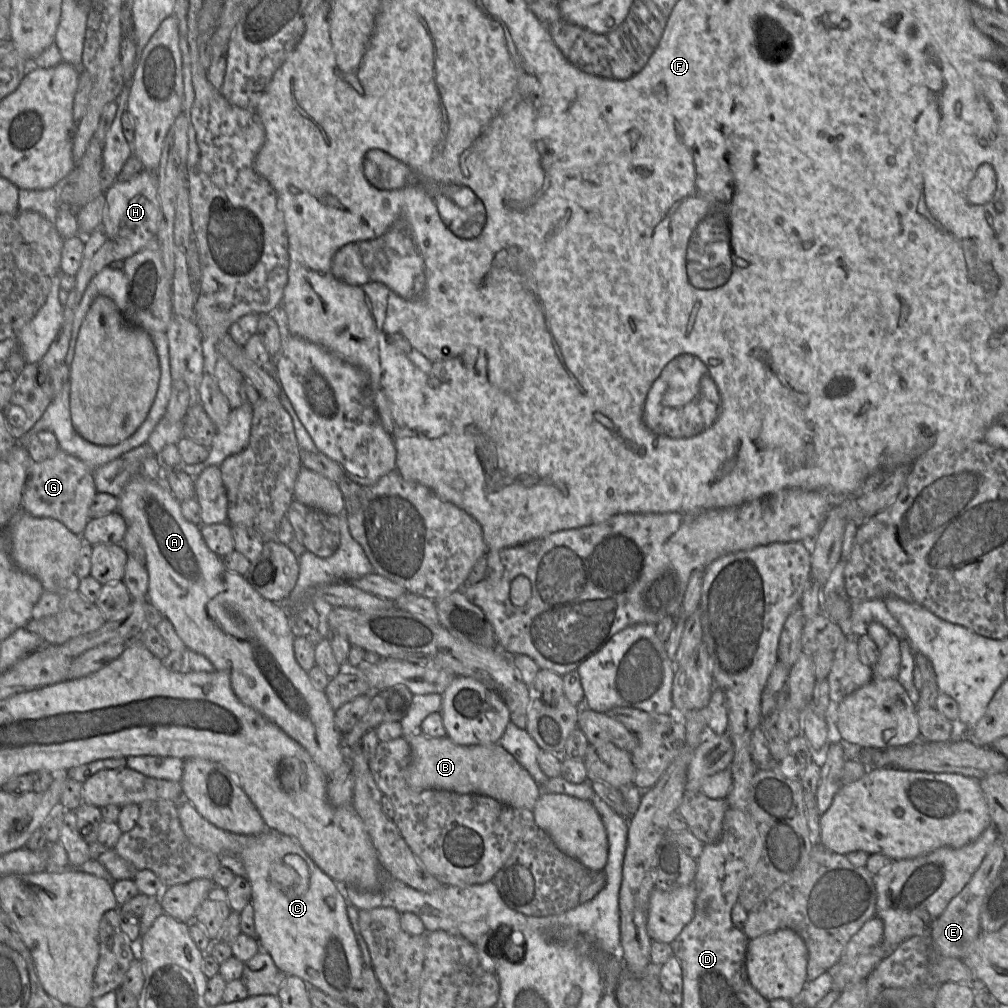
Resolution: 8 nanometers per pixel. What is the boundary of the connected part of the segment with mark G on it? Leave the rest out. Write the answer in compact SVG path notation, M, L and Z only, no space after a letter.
M61 449L41 462L32 462L22 494L22 509L37 518L52 518L63 523L72 533L82 536L91 503L97 494L92 470L80 459Z

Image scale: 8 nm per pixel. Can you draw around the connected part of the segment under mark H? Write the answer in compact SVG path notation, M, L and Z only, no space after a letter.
M144 169L128 181L116 180L105 191L106 204L102 221L98 227L85 237L85 249L80 269L75 276L75 286L68 292L68 301L63 309L61 329L49 347L46 355L38 362L39 366L51 377L52 371L65 363L68 352L75 312L83 294L92 280L111 263L137 254L150 241L157 240L160 221L160 202L158 197L158 177L156 171Z

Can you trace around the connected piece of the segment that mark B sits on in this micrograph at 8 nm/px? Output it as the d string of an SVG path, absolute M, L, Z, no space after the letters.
M421 733L406 740L411 749L407 784L413 791L434 789L478 794L515 808L531 810L543 793L529 772L498 743L463 746L454 743L448 736L434 738Z

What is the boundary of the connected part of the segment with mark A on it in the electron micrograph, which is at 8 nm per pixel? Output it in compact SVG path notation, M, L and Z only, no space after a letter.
M136 475L127 484L122 494L118 497L119 505L117 512L126 521L130 528L141 541L146 554L146 570L148 573L147 601L151 603L164 618L167 618L188 650L192 650L205 656L214 666L215 670L227 671L231 680L231 687L237 698L245 705L253 708L259 714L277 725L285 734L301 745L311 756L315 764L329 777L347 760L345 747L342 745L343 735L335 727L335 710L329 703L324 691L320 691L312 684L309 674L297 663L293 650L293 636L290 628L288 611L279 603L262 598L247 582L246 577L228 571L222 558L212 552L206 545L200 526L188 522L181 514L181 502L177 500L164 483L158 480L149 480Z

